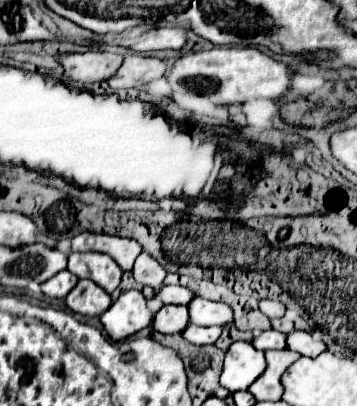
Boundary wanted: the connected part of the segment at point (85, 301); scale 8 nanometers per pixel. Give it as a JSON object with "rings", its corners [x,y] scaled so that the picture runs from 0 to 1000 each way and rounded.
{"rings":[[[221,690],[188,729],[188,754],[232,778],[283,778],[311,754],[311,734],[283,704],[266,704],[266,695]]]}

